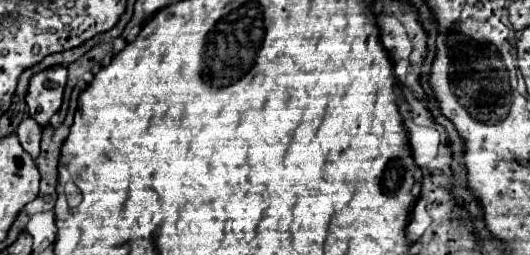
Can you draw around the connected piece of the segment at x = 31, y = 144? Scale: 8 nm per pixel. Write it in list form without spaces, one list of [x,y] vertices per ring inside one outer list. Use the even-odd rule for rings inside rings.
[[[25,117],[17,129],[17,137],[21,147],[33,157],[33,161],[39,157],[39,145],[41,145],[41,133],[39,133],[39,125],[35,125],[35,121],[31,121],[31,117]]]

